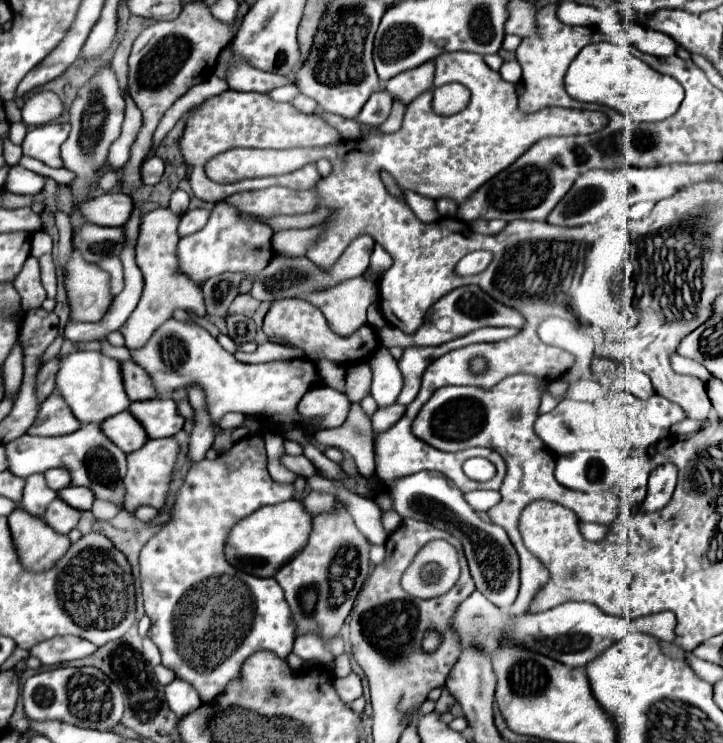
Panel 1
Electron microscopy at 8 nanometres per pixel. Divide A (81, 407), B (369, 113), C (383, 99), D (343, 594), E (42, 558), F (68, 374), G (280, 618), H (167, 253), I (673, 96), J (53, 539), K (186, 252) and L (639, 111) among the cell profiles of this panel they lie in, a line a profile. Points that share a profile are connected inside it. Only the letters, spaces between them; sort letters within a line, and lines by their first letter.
A F
B C
D
E J
G
H
I L
K

